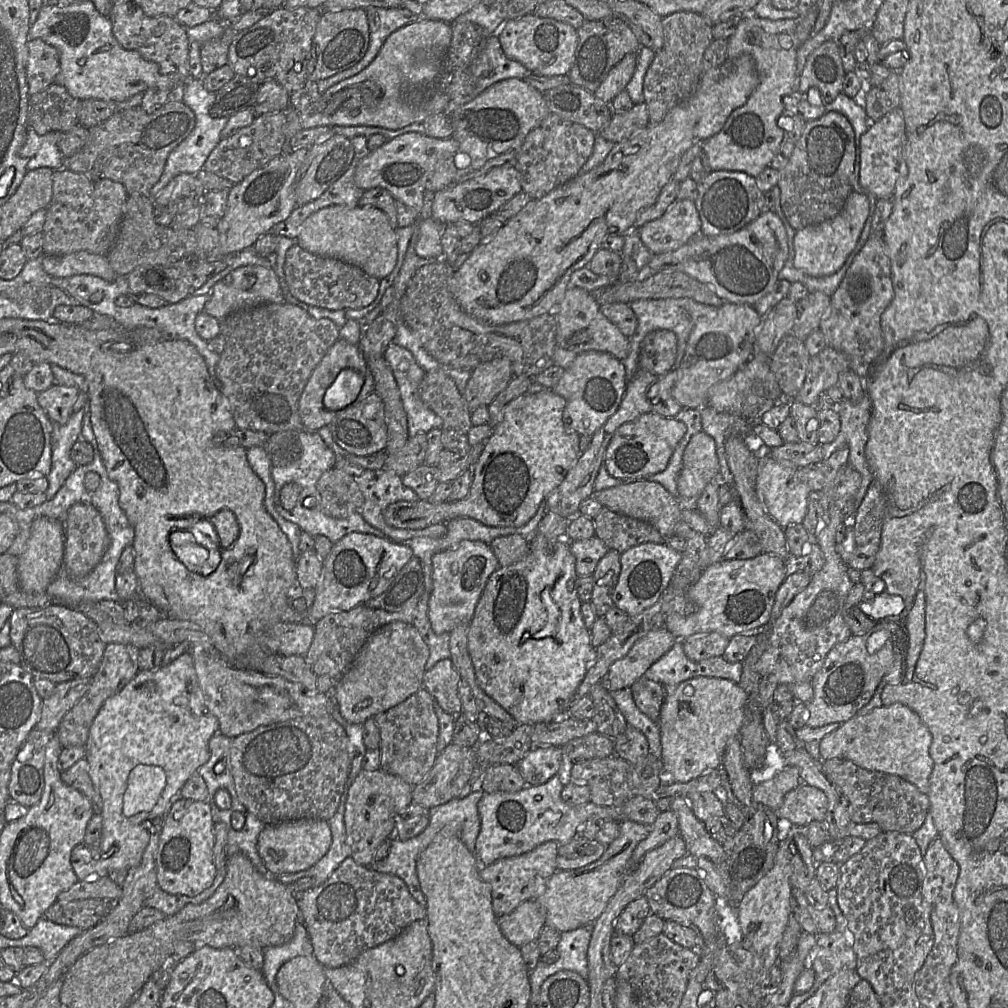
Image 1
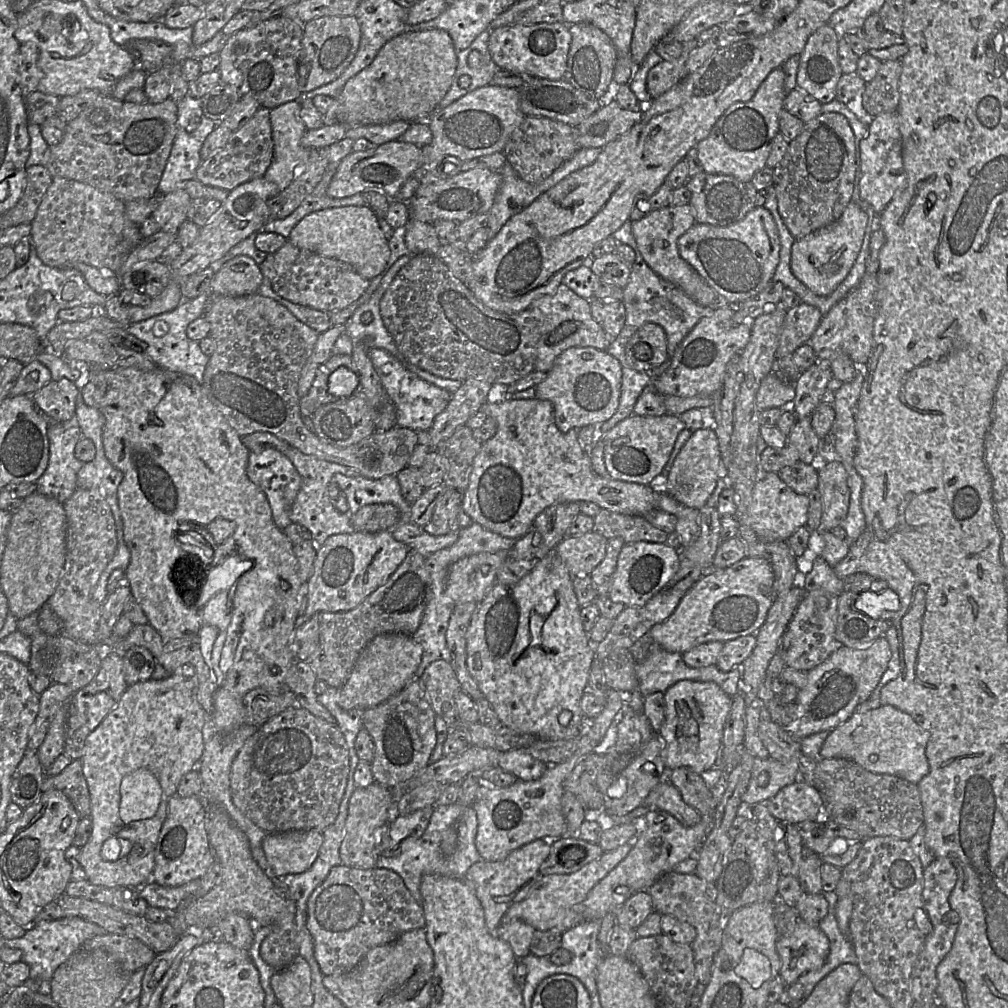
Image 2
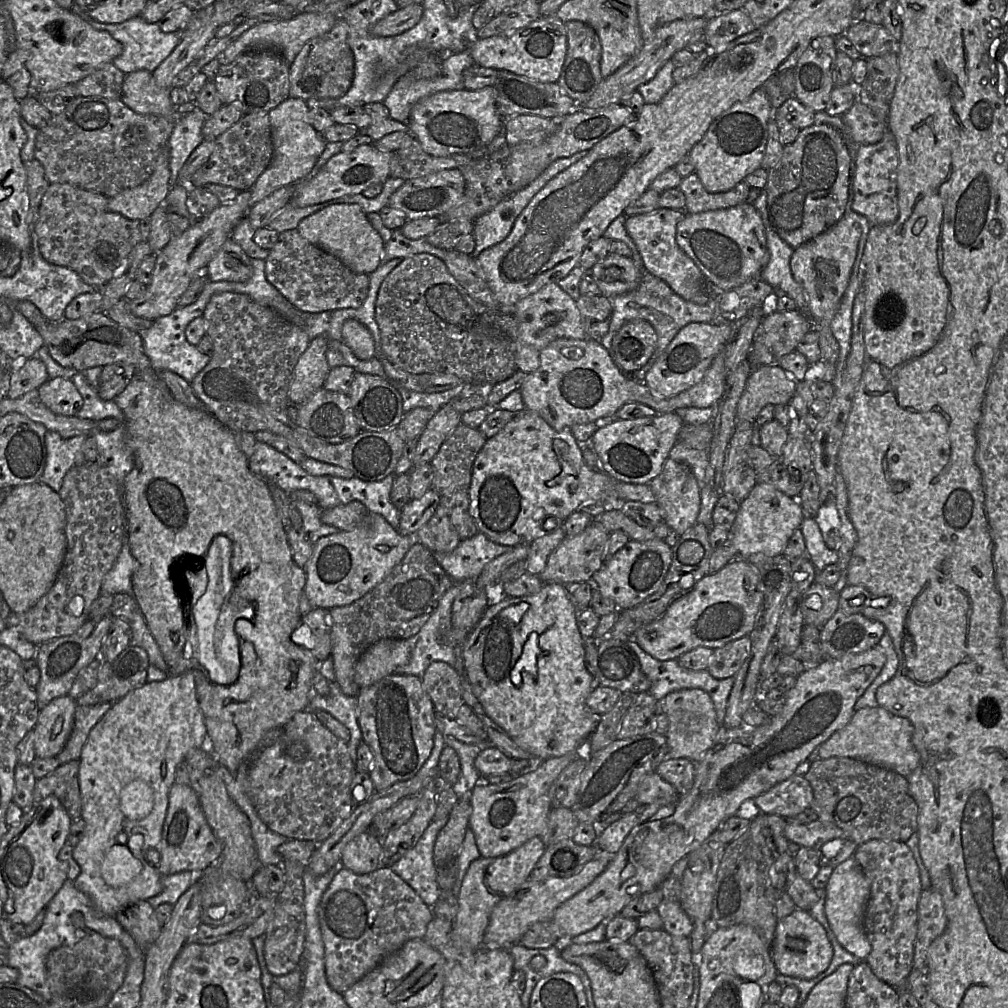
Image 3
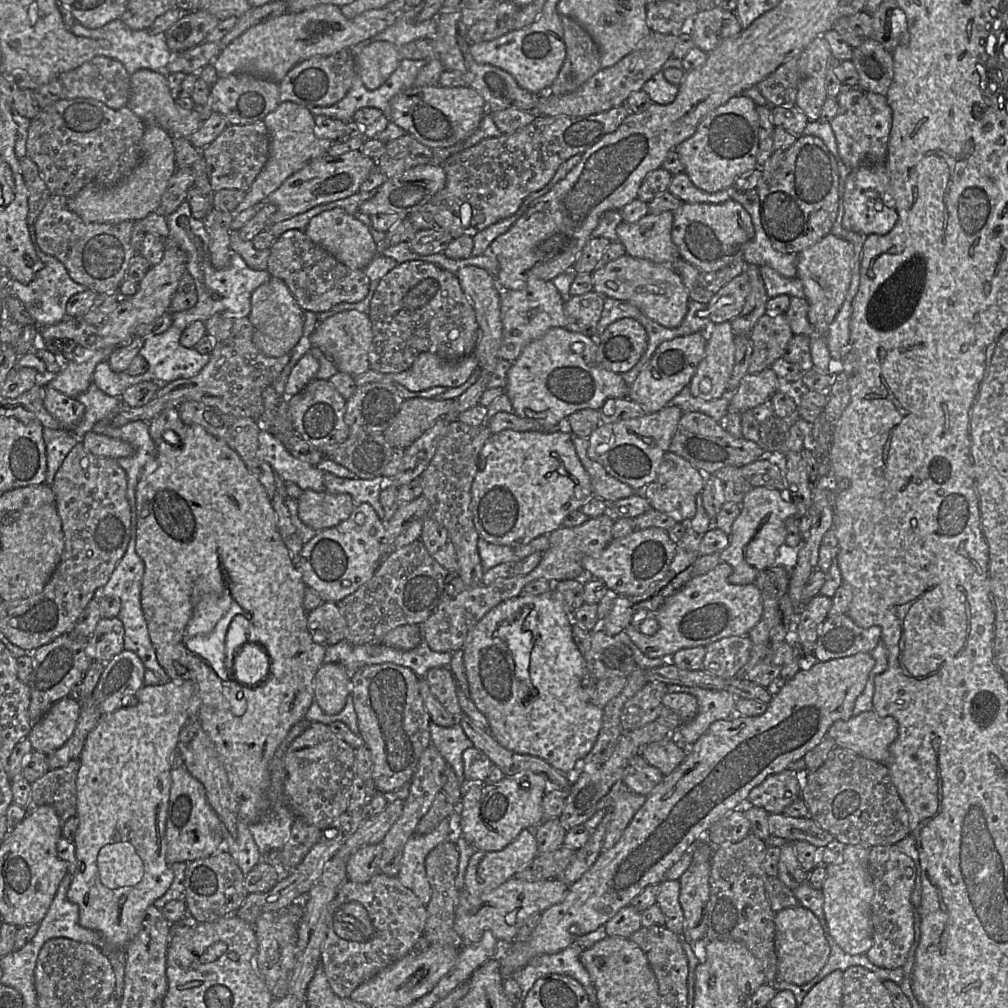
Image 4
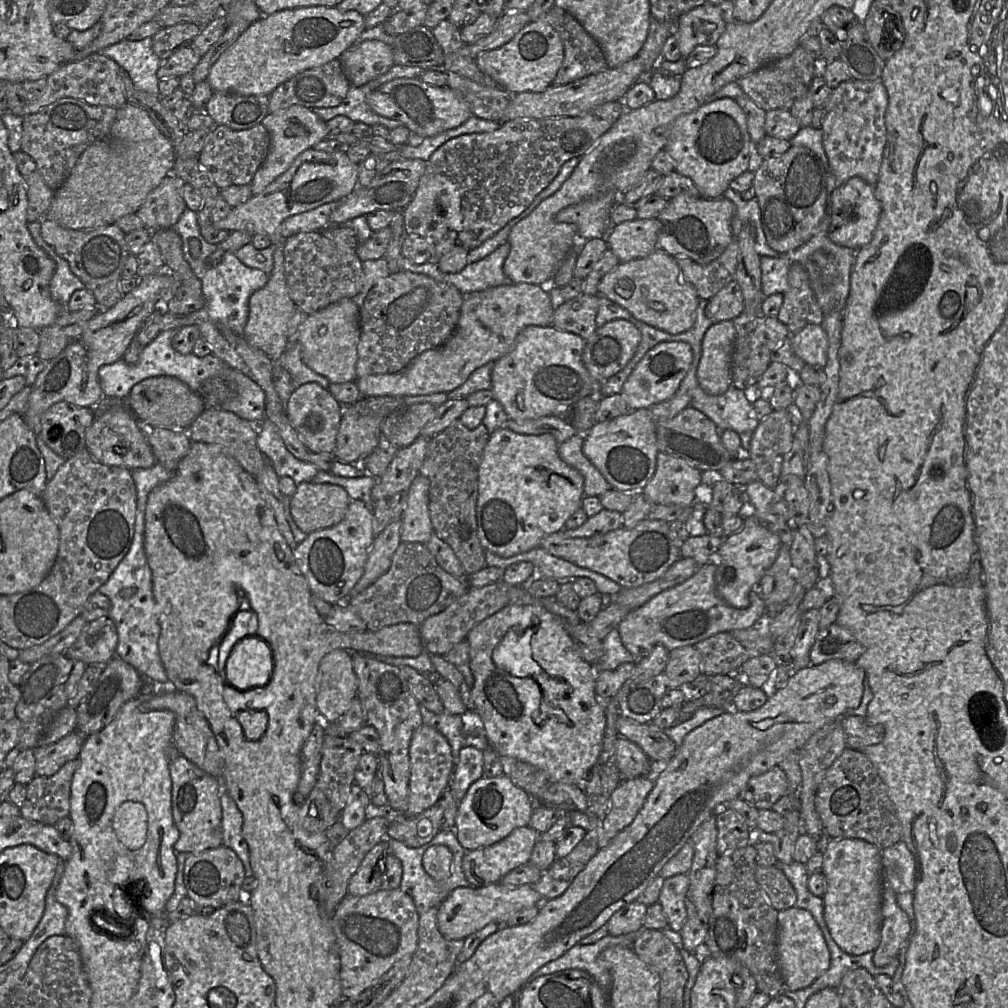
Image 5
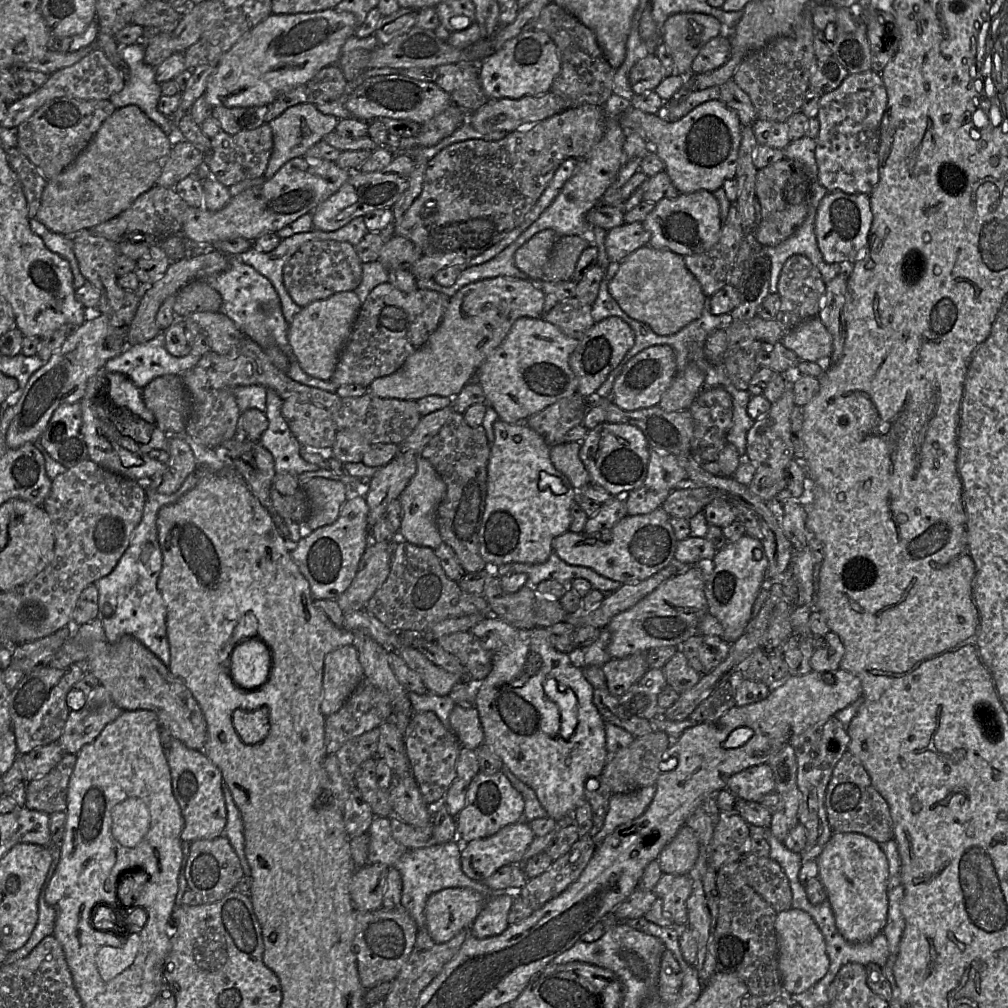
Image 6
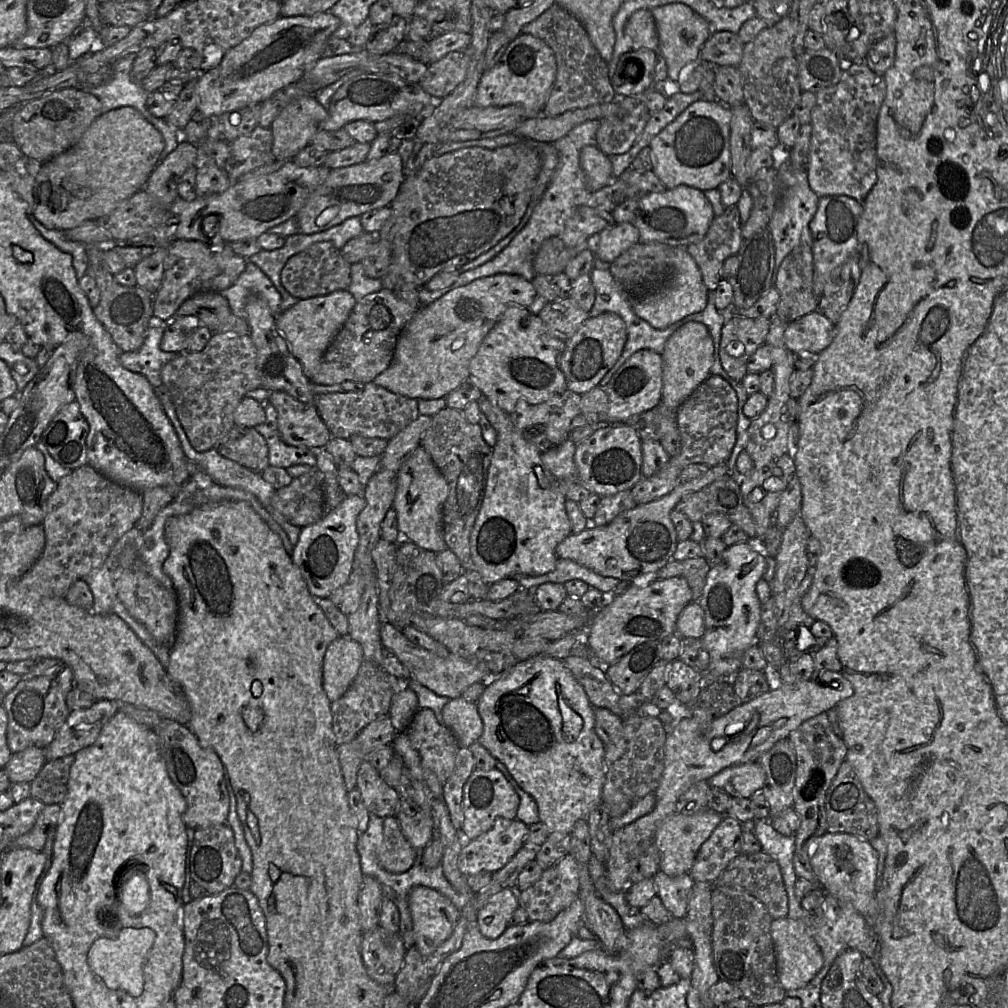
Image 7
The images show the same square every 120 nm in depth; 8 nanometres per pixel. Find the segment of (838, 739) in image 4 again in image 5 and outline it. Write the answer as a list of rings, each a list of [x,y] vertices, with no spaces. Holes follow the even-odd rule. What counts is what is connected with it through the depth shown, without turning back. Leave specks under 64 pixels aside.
[[[844,715],[839,719],[846,734],[846,746],[862,751],[865,747],[878,744],[884,737],[881,725],[871,725],[865,717]]]

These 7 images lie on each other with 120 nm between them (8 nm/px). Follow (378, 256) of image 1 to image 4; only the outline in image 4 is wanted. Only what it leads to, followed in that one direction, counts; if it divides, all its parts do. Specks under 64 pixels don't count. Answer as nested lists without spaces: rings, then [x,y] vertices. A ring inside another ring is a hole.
[[[342,208],[327,210],[316,215],[309,221],[304,232],[315,244],[351,269],[364,270],[378,254],[377,243],[368,227]]]

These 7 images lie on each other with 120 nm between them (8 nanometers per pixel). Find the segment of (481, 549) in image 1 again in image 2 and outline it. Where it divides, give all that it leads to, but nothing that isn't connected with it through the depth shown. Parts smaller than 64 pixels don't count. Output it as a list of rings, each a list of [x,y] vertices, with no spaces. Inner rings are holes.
[[[478,553],[453,563],[448,571],[446,595],[454,605],[466,602],[481,603],[497,581],[504,553]]]

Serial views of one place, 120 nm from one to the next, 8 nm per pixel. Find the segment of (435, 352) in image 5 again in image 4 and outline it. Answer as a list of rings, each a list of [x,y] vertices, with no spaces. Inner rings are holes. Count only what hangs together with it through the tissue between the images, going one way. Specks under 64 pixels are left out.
[[[529,279],[520,290],[500,289],[500,296],[503,338],[498,351],[499,359],[513,363],[529,343],[543,336],[549,329],[566,327],[565,302],[552,281]],[[430,352],[421,353],[407,370],[381,373],[372,369],[355,377],[357,387],[374,382],[398,383],[413,392],[436,386],[456,388],[464,384],[478,368],[474,354],[459,360],[444,360]]]

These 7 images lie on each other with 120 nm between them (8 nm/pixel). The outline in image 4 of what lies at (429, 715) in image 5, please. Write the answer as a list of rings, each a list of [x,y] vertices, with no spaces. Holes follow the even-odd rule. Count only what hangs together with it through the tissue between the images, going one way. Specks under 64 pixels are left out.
[[[431,721],[430,737],[432,745],[454,770],[459,782],[466,782],[464,776],[463,752],[474,746],[466,736],[461,725],[457,721],[451,727],[441,727]]]

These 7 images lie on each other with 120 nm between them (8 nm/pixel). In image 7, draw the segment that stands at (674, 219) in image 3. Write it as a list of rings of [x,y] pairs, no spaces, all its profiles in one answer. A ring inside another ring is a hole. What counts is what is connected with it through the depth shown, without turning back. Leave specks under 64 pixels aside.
[[[632,223],[615,224],[601,231],[595,241],[592,240],[592,250],[601,261],[611,264],[633,244],[640,242],[640,233]]]

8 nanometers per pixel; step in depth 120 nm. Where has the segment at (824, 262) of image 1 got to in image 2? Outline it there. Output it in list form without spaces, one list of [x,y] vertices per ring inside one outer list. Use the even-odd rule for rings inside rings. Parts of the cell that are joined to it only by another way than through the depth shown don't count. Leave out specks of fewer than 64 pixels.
[[[850,201],[841,217],[832,224],[795,240],[790,267],[794,276],[818,296],[830,295],[846,278],[860,251],[868,214]]]

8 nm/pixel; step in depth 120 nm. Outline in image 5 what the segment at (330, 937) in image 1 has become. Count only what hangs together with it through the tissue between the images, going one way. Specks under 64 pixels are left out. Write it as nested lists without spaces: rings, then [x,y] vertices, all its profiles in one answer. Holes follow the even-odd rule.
[[[400,888],[366,895],[347,894],[331,916],[340,956],[344,999],[358,996],[386,974],[396,962],[412,956],[418,946],[419,914],[412,897]]]

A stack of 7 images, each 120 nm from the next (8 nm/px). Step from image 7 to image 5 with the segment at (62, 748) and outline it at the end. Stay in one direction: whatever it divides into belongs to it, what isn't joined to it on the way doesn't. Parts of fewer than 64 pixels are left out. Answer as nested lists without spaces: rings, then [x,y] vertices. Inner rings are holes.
[[[114,657],[103,666],[103,672],[89,695],[77,707],[77,729],[85,737],[95,734],[108,725],[120,709],[138,697],[142,690],[142,675],[130,664]]]

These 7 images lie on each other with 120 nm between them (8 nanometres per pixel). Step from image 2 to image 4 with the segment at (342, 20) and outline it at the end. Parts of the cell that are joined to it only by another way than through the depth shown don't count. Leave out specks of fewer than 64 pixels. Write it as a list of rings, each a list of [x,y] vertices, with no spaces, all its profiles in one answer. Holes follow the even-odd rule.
[[[343,49],[329,56],[311,57],[295,65],[279,83],[280,102],[290,101],[307,108],[334,105],[348,93],[356,74],[355,56],[350,49]]]

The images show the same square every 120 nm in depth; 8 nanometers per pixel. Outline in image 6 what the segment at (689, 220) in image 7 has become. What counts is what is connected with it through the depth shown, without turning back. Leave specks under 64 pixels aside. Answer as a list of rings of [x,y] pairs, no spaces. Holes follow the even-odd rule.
[[[706,190],[661,199],[655,203],[654,209],[642,224],[650,234],[649,246],[654,249],[668,249],[681,256],[710,250],[718,242],[723,225],[719,203],[714,194]]]

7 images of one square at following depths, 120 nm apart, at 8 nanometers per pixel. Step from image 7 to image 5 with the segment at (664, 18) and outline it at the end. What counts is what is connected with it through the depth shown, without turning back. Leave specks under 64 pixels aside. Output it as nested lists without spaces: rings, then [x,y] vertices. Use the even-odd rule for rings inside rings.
[[[708,2],[682,15],[673,34],[678,41],[682,59],[686,59],[697,46],[715,45],[726,26],[722,9]]]

